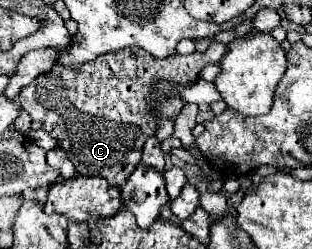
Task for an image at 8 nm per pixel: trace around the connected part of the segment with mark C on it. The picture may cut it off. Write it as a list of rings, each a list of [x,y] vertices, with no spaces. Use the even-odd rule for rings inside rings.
[[[211,43],[205,53],[191,53],[191,55],[173,55],[167,59],[157,59],[149,55],[147,51],[139,47],[125,47],[115,53],[99,55],[95,61],[85,63],[81,67],[63,67],[61,63],[55,63],[51,71],[41,73],[37,79],[33,79],[31,85],[23,87],[19,93],[19,103],[21,107],[29,113],[33,121],[41,121],[43,129],[57,141],[57,147],[67,153],[67,159],[75,165],[79,175],[95,175],[107,179],[111,187],[121,187],[127,177],[135,171],[137,163],[141,161],[141,149],[147,137],[151,137],[157,131],[159,119],[169,119],[175,121],[179,111],[183,109],[185,101],[179,97],[179,91],[171,89],[165,95],[165,103],[155,111],[149,105],[149,97],[155,91],[157,81],[171,81],[175,87],[191,85],[193,79],[199,75],[199,71],[205,65],[219,63],[225,53],[223,43]]]

